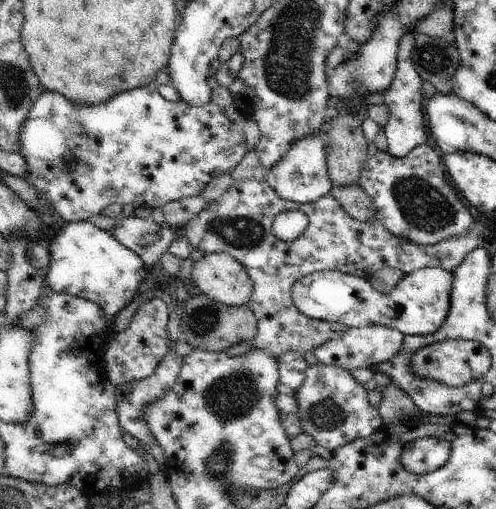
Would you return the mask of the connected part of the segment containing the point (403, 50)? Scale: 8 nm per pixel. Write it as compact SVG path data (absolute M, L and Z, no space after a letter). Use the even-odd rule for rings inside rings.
M409 33L399 45L397 55L397 68L394 81L384 94L384 101L389 107L389 120L382 128L388 143L387 152L395 158L406 157L410 151L423 143L431 143L428 123L426 119L427 99L422 93L422 83L424 80L418 75L412 63L412 52L414 49L415 34Z

